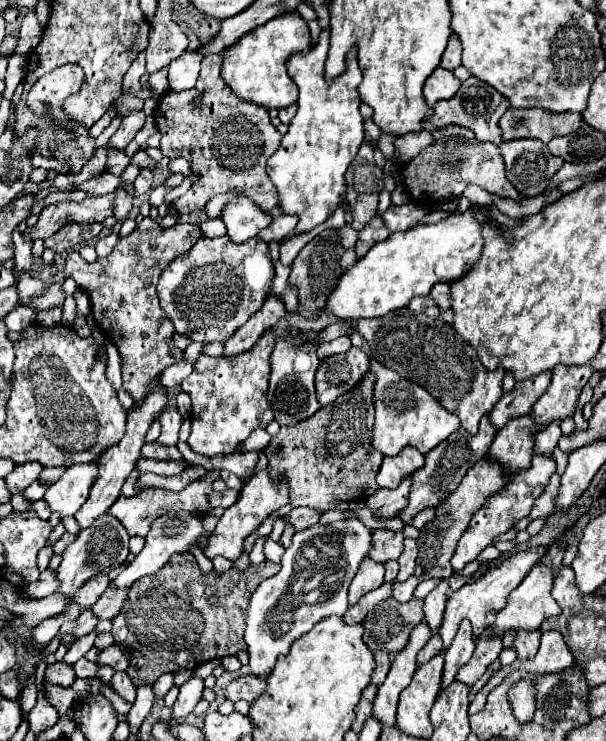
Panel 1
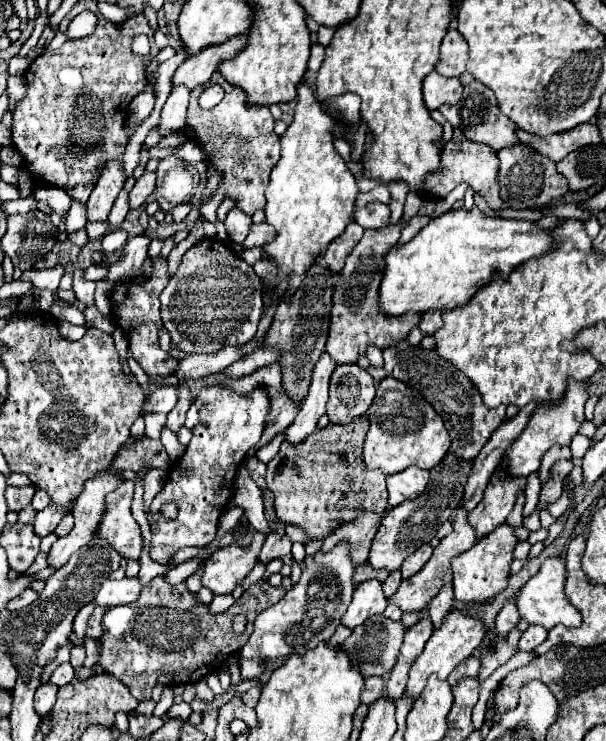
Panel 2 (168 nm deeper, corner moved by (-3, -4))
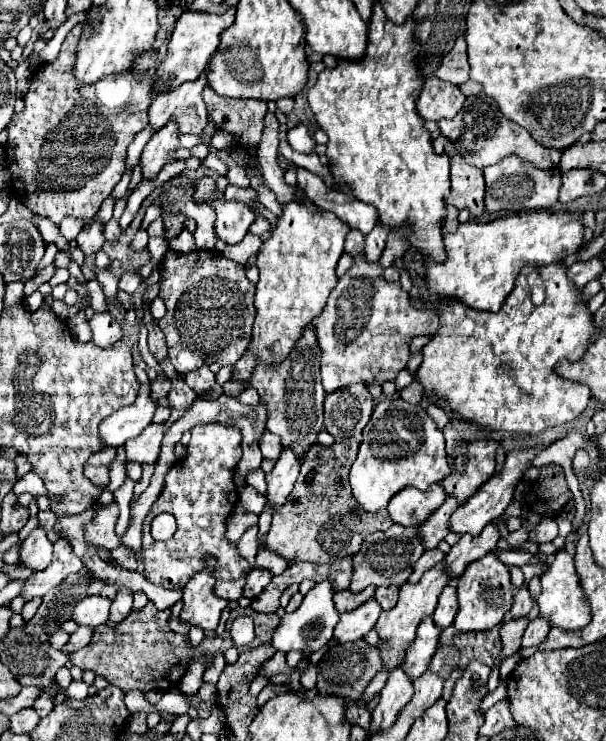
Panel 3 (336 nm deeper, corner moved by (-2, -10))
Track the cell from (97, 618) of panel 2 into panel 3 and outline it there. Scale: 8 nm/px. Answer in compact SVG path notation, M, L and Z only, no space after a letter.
M79 626L79 628L71 634L71 638L69 638L69 642L65 644L63 650L69 652L69 654L73 654L73 652L85 648L85 646L91 642L91 638L93 638L93 630L89 630L89 626Z

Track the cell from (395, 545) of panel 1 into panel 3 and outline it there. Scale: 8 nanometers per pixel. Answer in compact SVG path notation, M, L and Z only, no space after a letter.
M369 586L369 588L361 590L361 592L357 592L357 594L353 594L353 592L349 592L349 590L339 590L339 592L333 596L333 600L335 600L335 606L337 606L339 612L347 612L347 610L353 610L353 608L361 606L361 604L367 602L369 598L373 598L375 590L377 590L375 586Z

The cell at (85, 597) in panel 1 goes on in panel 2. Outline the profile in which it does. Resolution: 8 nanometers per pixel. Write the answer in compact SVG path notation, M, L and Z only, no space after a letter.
M86 604L86 608L82 608L82 610L76 614L76 618L74 618L74 630L76 630L76 634L78 634L80 640L82 640L82 632L86 630L86 620L90 618L92 608L94 608L94 604Z

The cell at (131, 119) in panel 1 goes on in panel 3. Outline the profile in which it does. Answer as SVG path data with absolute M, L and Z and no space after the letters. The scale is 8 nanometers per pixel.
M99 220L91 222L89 226L85 226L79 236L77 236L77 246L85 252L85 254L95 254L101 250L105 242L105 236L103 236L103 224Z

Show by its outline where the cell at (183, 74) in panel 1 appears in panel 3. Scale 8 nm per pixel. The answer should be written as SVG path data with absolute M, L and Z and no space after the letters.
M169 122L169 126L163 126L147 142L141 154L143 178L153 178L173 158L189 158L189 150L179 146L177 122Z

